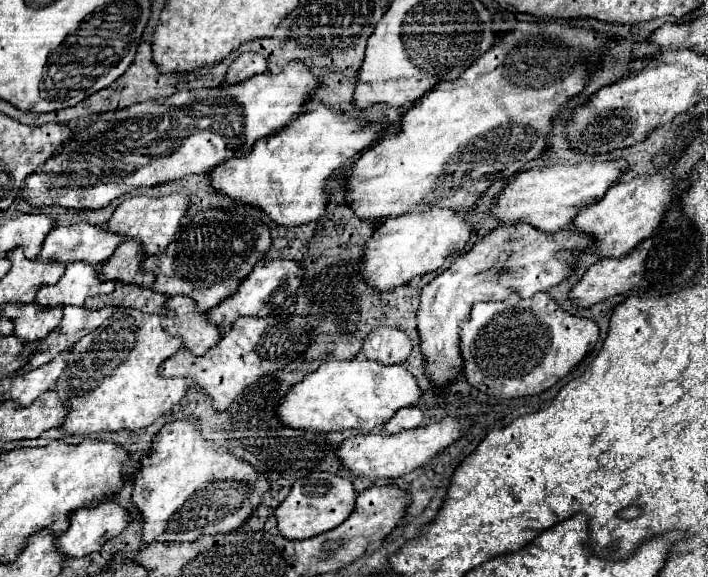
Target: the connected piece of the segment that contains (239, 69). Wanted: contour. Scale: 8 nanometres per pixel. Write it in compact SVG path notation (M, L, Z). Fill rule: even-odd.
M243 53L239 55L229 71L227 71L227 83L229 85L235 85L235 83L243 83L247 81L251 75L259 75L259 73L265 73L267 71L267 61L263 55L257 55L257 53Z

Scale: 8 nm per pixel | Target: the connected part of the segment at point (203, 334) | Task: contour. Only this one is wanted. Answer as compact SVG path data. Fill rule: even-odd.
M169 297L167 309L173 311L173 317L163 319L163 329L167 333L179 335L185 349L195 355L203 355L219 341L219 329L205 321L203 313L195 311L195 301L189 297Z

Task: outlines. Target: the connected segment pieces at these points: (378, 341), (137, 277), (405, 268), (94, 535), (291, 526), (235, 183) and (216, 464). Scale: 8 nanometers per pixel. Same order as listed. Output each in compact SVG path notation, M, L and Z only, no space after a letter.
M379 327L365 337L361 353L365 359L383 365L403 363L411 353L411 339L399 329Z
M125 241L121 243L111 259L107 259L103 265L97 267L101 281L117 281L117 283L133 283L139 287L149 289L155 281L155 275L139 271L143 253L139 241Z
M421 207L395 219L383 219L367 241L363 253L363 277L367 277L367 285L371 285L375 293L407 285L415 277L439 271L447 257L459 253L467 245L469 233L471 221L467 211Z
M103 501L93 509L77 509L75 513L71 513L71 525L65 533L57 535L57 543L55 547L67 555L67 557L85 557L89 553L95 553L103 547L105 541L109 541L111 537L117 537L129 523L129 513L119 507L115 501Z
M311 473L311 477L299 479L287 499L275 509L279 533L291 541L303 541L307 537L325 533L337 525L341 525L353 511L355 505L355 489L351 477L339 477L331 473Z
M319 105L315 111L297 115L281 131L259 139L247 157L227 159L209 177L211 187L237 201L263 209L269 219L283 227L297 227L319 219L325 213L325 181L331 173L367 149L385 125L359 123L355 117Z
M181 419L165 425L151 443L151 449L143 453L141 467L133 481L133 503L141 513L143 525L141 535L145 535L145 543L183 543L195 541L201 535L215 535L215 533L229 533L239 529L263 501L263 493L269 491L269 483L261 473L257 473L245 461L229 455L227 449L215 447L211 441L205 441L197 423L191 419Z

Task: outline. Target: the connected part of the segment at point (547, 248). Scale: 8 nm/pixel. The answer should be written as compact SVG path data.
M519 223L515 227L497 227L487 237L477 241L471 251L459 255L445 273L437 275L421 291L417 323L421 353L425 357L425 375L431 383L443 391L461 375L463 359L459 353L459 323L469 319L471 307L477 301L503 301L511 295L511 291L519 293L523 299L531 299L539 291L549 291L571 275L571 265L557 261L553 255L559 249L579 251L589 243L591 239L587 235L575 235L571 229L541 233L531 229L527 223Z

